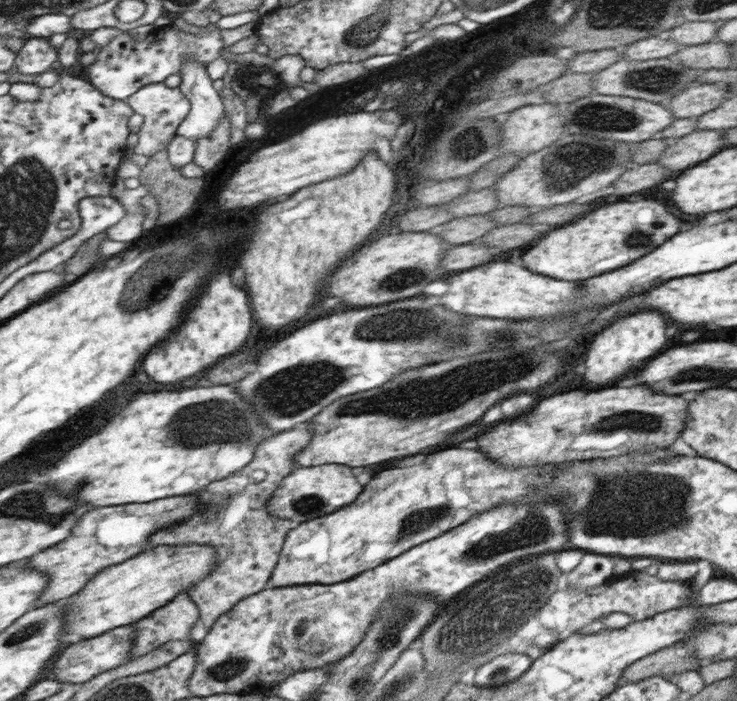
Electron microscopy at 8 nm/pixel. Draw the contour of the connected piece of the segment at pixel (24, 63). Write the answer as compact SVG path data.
M32 38L25 41L17 54L15 71L22 74L41 74L51 70L55 62L60 62L60 53L51 46L50 40Z

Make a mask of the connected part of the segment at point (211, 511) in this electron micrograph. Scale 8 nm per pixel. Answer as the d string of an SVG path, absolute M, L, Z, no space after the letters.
M304 424L272 434L257 446L252 463L228 478L210 483L208 487L191 494L198 498L197 503L199 503L195 515L151 536L152 546L203 544L211 545L216 549L215 570L209 572L208 576L203 576L203 580L199 580L184 593L184 599L192 602L197 609L196 626L191 630L191 639L194 642L203 640L216 619L230 611L242 599L263 591L263 586L271 578L272 571L280 558L280 552L283 550L284 540L288 532L298 524L277 518L272 514L269 516L245 514L243 506L261 504L261 508L265 508L265 502L272 498L285 478L300 468L296 465L295 458L304 451L311 439L311 427Z

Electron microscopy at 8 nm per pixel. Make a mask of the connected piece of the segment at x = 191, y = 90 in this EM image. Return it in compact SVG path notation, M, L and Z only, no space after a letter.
M185 60L179 72L179 90L190 104L189 113L179 123L175 134L185 138L205 138L225 114L219 94L211 87L205 67L195 60Z

